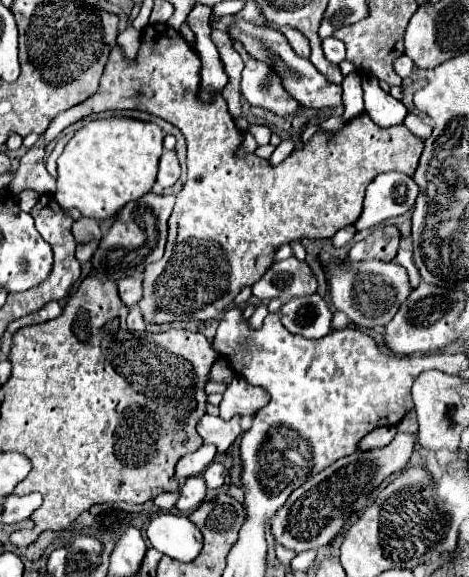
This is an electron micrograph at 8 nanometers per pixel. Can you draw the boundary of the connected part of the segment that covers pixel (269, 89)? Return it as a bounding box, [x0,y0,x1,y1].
[233,41,301,117]

